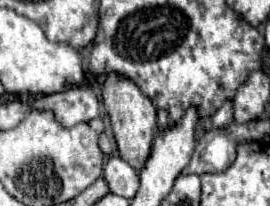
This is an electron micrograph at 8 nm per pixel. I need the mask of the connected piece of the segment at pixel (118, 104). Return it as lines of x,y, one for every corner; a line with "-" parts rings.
116,74
106,76
102,84
102,100
110,116
110,124
112,124
116,144
118,144
120,158
132,164
132,168
142,170
144,162
150,156
150,148
152,148
154,134
156,134
156,108
132,80
120,80

